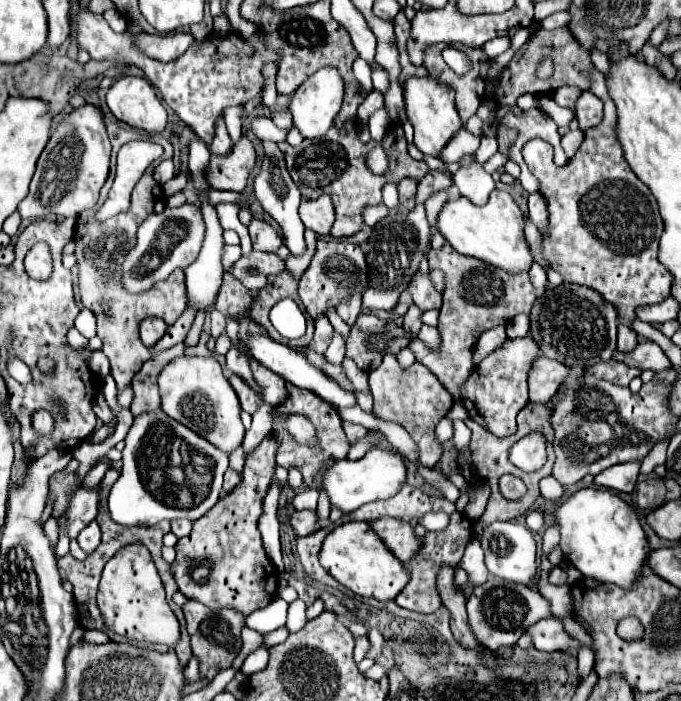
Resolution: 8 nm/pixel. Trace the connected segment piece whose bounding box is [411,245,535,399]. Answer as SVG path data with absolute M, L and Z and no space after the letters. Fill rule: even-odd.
M443 245L439 251L431 249L427 253L427 259L429 259L429 269L441 269L445 273L443 307L441 307L441 313L439 313L439 325L437 325L439 335L441 335L441 345L437 349L429 349L425 343L415 343L413 341L411 349L415 351L417 361L423 363L425 367L429 367L441 379L441 383L449 389L449 393L453 393L453 397L459 399L459 387L473 369L471 349L477 343L477 339L481 337L481 333L485 333L487 329L497 327L499 323L511 321L519 313L527 315L531 311L533 301L535 301L535 293L531 291L529 273L517 273L517 277L513 277L511 273L505 273L505 269L497 269L495 265L485 265L483 261L477 261L475 257L465 257L465 255L457 253L451 245Z

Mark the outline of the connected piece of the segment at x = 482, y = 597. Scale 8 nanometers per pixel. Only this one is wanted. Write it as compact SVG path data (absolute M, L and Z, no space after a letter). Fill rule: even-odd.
M489 577L487 583L473 589L471 597L467 599L467 615L469 615L469 627L473 629L473 635L489 651L515 645L517 639L525 633L525 629L533 621L553 617L549 601L539 591L527 585L517 585L517 583L499 579L499 577Z

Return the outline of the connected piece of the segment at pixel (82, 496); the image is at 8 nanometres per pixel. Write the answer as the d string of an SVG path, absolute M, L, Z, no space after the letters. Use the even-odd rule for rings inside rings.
M99 485L81 487L75 491L71 509L69 509L69 537L77 537L81 529L85 529L99 511Z

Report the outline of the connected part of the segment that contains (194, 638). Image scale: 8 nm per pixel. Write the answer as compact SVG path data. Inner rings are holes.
M189 599L183 605L183 613L187 619L187 633L191 637L191 649L193 655L199 657L201 663L201 675L207 679L213 679L221 669L231 667L235 655L241 649L241 629L245 627L245 615L237 613L237 609L209 609L207 605Z

